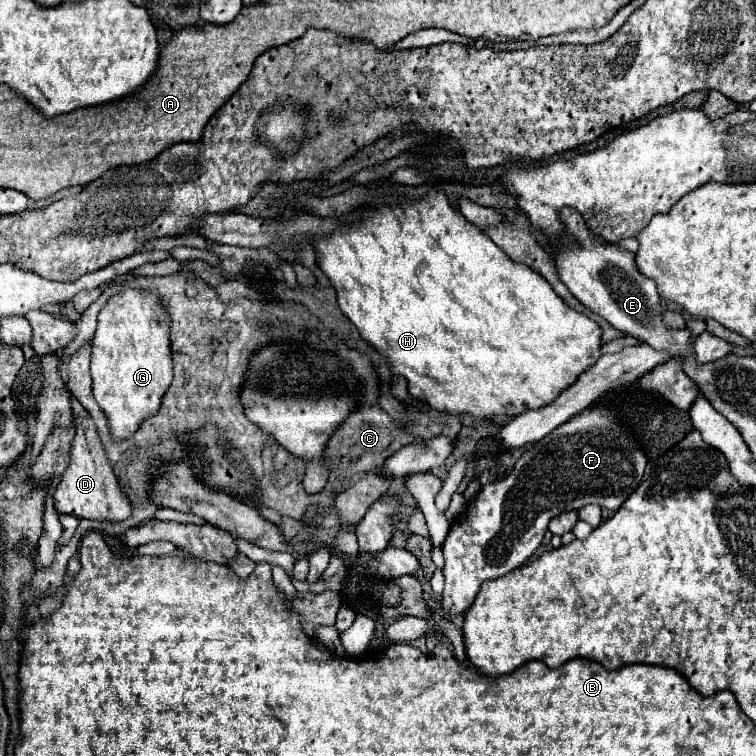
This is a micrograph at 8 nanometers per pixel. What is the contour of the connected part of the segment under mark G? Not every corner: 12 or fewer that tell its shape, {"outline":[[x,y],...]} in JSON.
{"outline":[[123,289],[99,313],[95,401],[111,439],[157,415],[171,385],[157,293]]}

